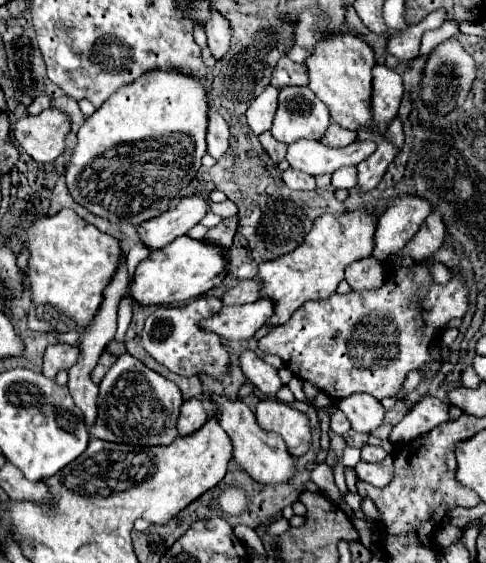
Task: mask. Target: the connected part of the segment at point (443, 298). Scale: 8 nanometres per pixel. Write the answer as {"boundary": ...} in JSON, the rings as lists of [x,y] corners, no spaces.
{"boundary":[[[414,263],[410,267],[394,271],[394,281],[386,281],[382,289],[364,291],[364,293],[334,293],[330,299],[304,303],[288,323],[274,327],[266,337],[258,341],[258,347],[264,353],[272,353],[284,359],[286,367],[300,379],[312,381],[320,391],[332,399],[348,397],[350,393],[370,393],[376,399],[392,397],[398,393],[410,369],[424,369],[426,377],[432,377],[440,361],[432,361],[428,347],[442,333],[444,325],[452,317],[462,317],[466,313],[466,287],[464,281],[454,275],[448,285],[438,285],[428,275],[426,263]]]}

